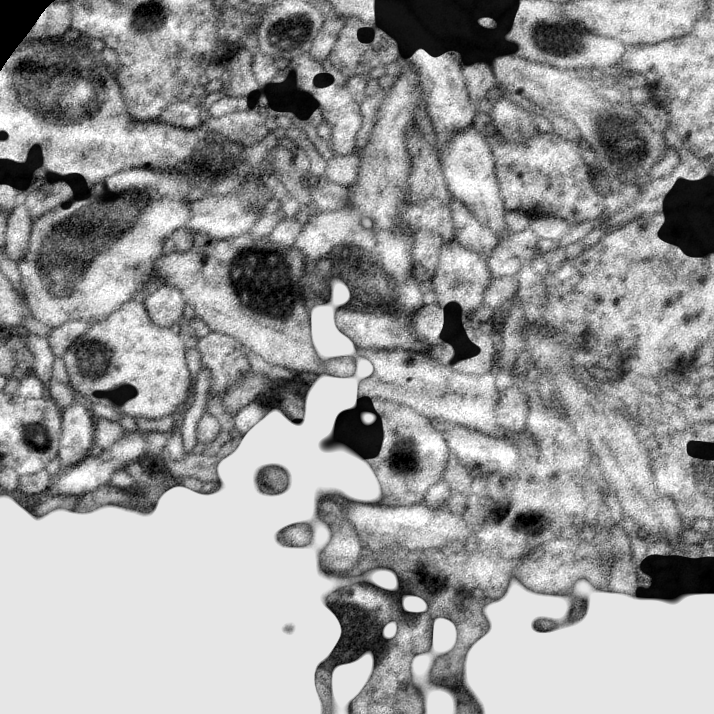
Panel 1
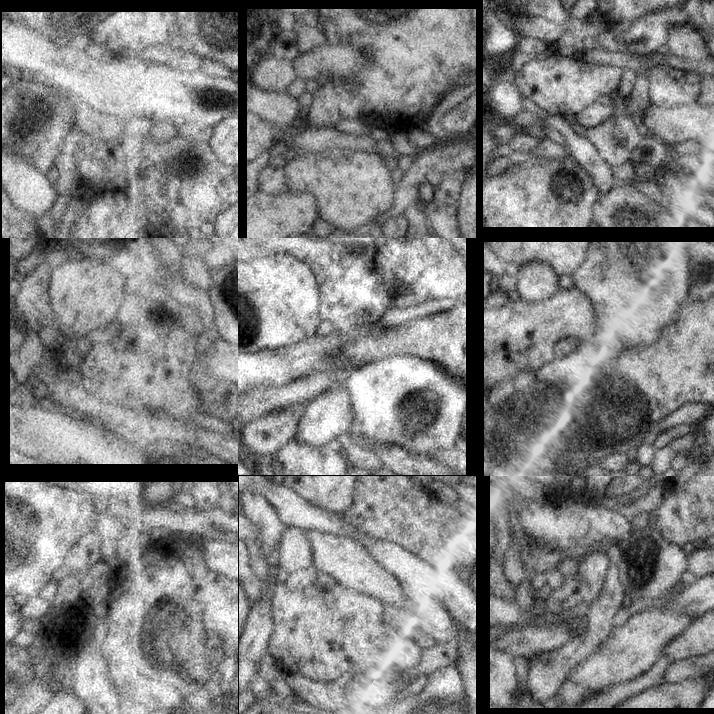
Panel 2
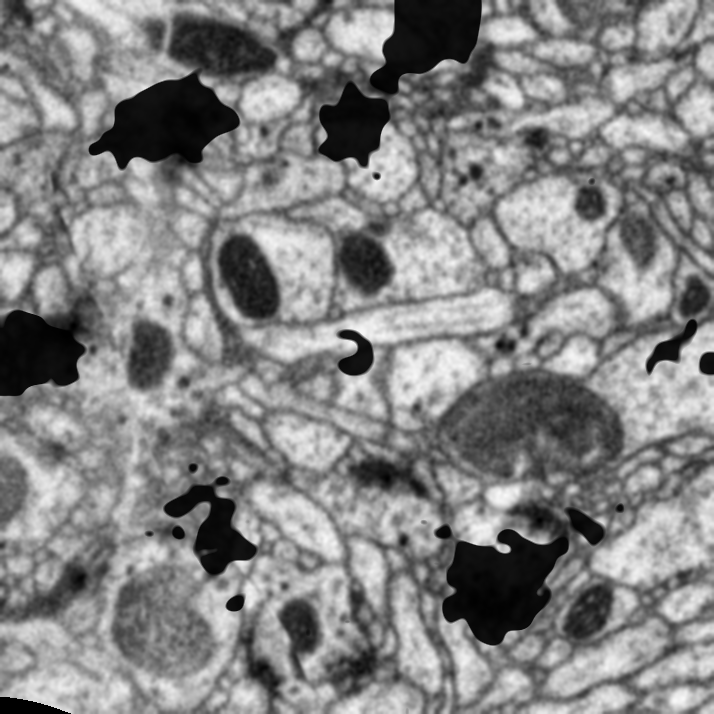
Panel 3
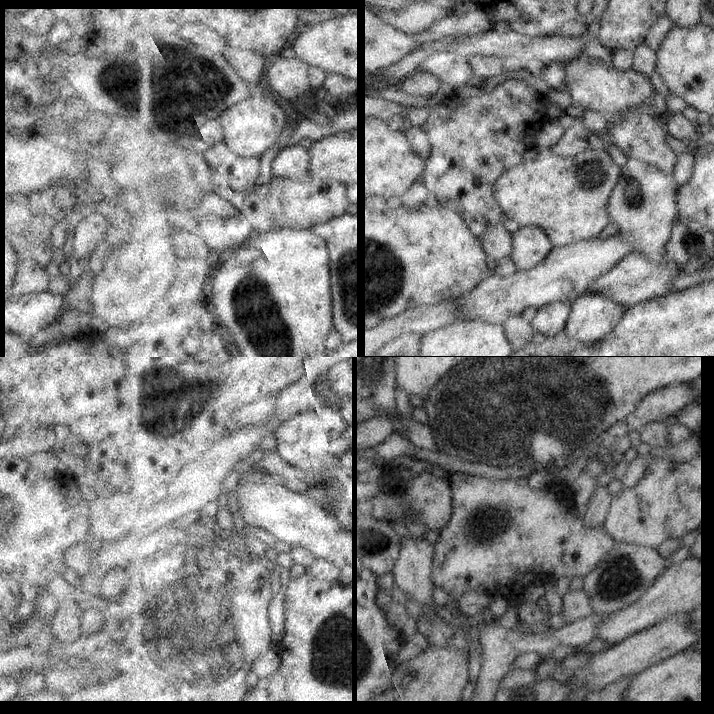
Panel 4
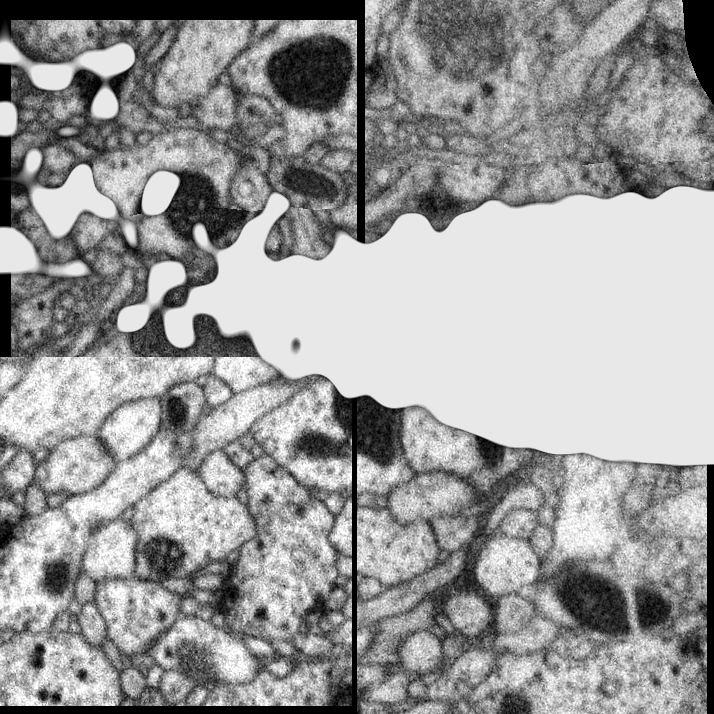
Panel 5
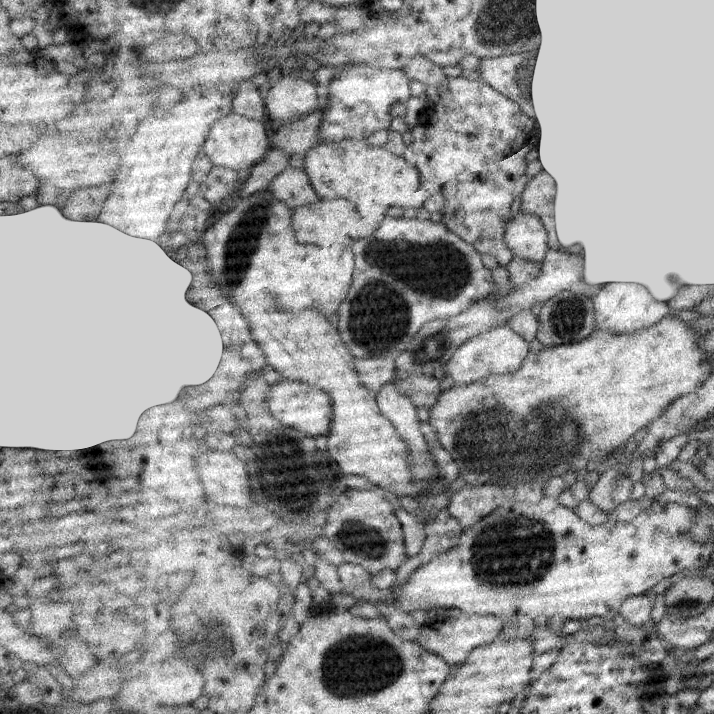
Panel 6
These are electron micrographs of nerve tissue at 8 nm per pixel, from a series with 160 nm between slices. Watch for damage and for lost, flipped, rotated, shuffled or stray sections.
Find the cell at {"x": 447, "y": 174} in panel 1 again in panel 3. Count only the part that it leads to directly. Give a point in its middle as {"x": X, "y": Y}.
{"x": 307, "y": 523}

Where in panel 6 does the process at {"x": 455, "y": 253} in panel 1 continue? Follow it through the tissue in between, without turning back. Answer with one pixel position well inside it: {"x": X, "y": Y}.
{"x": 306, "y": 408}

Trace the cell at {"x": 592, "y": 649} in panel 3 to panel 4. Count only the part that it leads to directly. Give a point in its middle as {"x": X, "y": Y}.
{"x": 686, "y": 586}

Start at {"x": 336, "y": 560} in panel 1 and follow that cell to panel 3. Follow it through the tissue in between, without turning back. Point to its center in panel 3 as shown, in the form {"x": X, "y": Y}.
{"x": 273, "y": 186}

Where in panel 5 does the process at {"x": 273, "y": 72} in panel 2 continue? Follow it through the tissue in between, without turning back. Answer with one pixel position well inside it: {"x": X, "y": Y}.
{"x": 469, "y": 614}

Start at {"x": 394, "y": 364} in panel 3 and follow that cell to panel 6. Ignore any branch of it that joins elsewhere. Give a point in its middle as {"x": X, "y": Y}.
{"x": 502, "y": 352}

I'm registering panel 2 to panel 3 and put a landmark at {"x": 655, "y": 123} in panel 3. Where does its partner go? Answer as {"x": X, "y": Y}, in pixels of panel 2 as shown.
{"x": 633, "y": 98}

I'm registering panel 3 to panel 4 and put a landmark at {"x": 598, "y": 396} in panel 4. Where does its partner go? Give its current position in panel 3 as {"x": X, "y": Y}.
{"x": 599, "y": 438}

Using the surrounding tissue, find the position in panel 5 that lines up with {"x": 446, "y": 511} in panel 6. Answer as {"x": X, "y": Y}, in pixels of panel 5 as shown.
{"x": 282, "y": 229}

